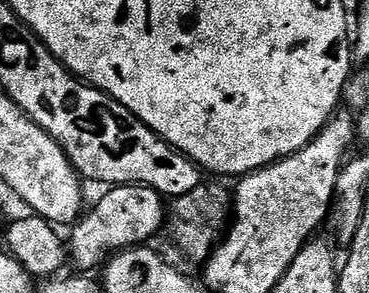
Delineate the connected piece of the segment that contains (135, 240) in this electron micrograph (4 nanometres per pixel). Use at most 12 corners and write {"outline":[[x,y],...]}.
{"outline":[[115,185],[70,228],[69,259],[98,268],[164,226],[164,196]]}

